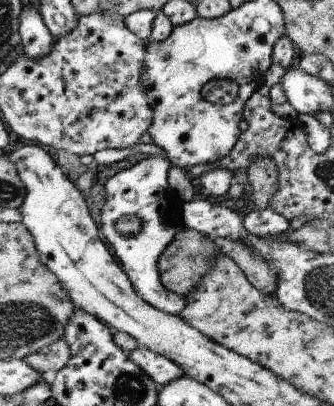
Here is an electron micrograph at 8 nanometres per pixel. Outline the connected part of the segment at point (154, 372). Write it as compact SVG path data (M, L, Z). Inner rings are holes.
M136 347L127 356L134 361L159 386L168 384L172 379L184 375L184 371L169 358L156 354L150 349Z

